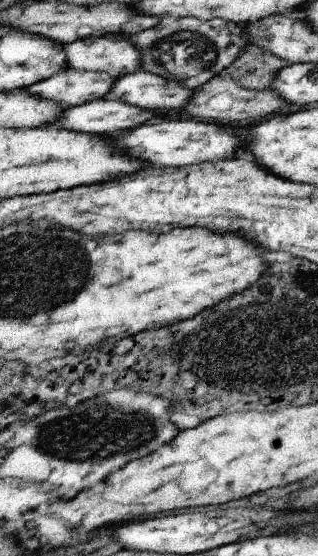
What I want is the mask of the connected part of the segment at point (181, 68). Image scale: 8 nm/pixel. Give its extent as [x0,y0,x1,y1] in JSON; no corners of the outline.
[132,17,251,89]

